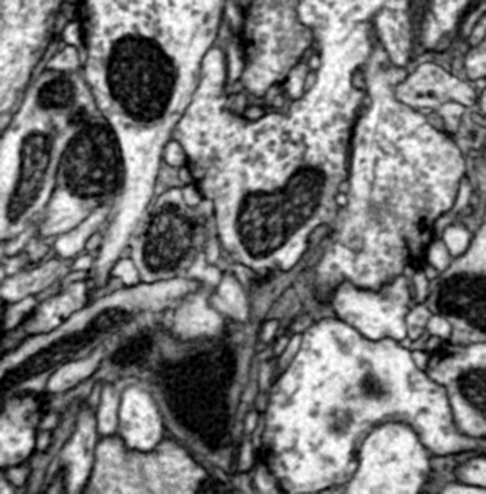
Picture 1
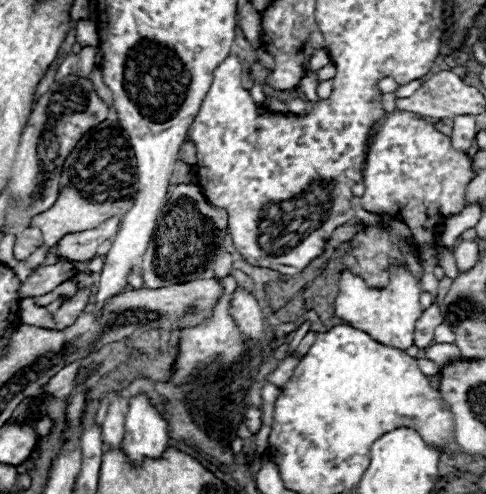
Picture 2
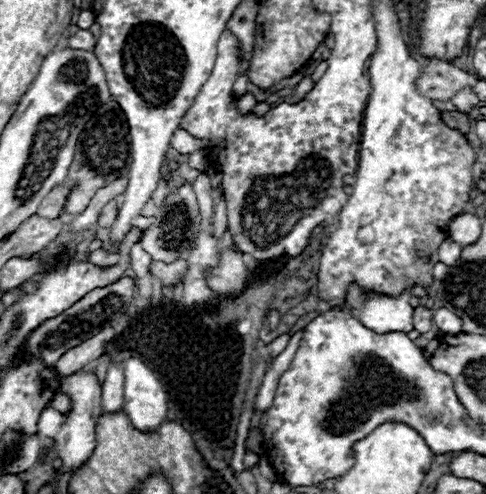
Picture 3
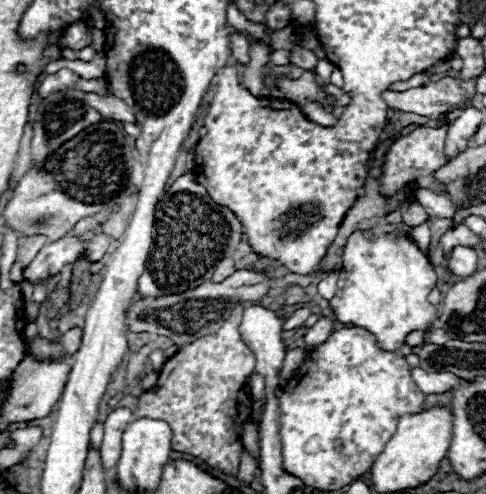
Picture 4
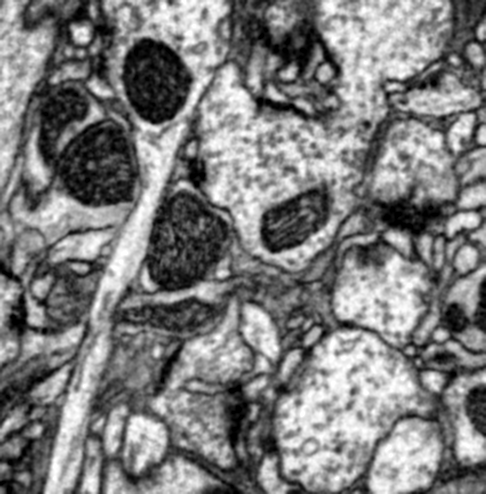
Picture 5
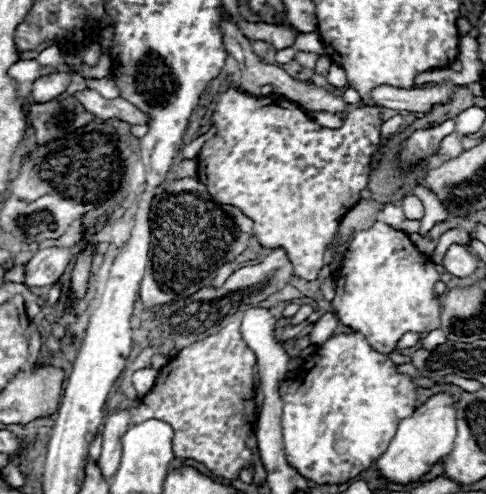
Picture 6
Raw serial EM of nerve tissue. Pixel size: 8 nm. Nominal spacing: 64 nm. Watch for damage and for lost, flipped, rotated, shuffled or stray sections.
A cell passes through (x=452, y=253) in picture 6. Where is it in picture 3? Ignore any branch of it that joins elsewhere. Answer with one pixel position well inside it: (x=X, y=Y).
(x=466, y=227)

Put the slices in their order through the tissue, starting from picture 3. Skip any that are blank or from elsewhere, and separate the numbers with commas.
3, 1, 2, 5, 4, 6

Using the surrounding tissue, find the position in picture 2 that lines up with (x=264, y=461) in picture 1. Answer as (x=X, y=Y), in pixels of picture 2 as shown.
(x=269, y=466)

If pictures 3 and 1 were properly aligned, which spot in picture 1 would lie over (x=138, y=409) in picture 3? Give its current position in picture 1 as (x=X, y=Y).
(x=134, y=424)

